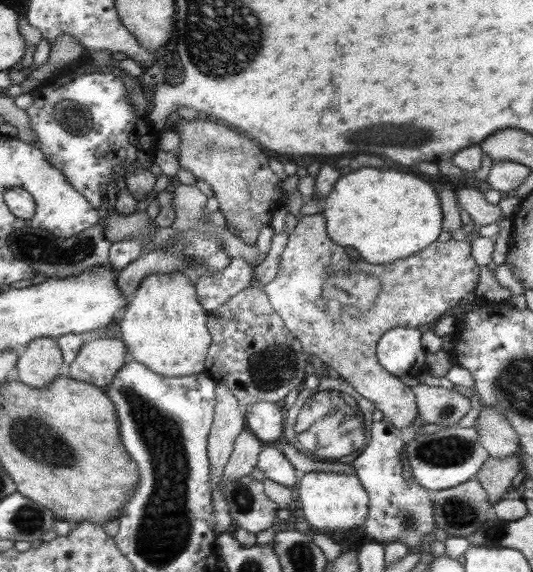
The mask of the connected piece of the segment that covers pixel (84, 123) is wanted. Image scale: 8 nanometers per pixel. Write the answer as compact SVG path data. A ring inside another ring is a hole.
M60 100L56 110L58 113L54 119L64 128L69 137L80 138L92 130L91 112L83 104L73 100Z

